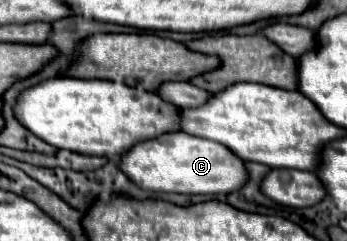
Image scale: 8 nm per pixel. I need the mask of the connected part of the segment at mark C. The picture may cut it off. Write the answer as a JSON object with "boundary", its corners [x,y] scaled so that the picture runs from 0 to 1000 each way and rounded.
{"boundary":[[[481,548],[458,573],[412,581],[343,656],[343,705],[401,780],[435,797],[510,805],[654,805],[695,780],[712,747],[700,664],[666,639],[648,606],[545,564],[533,548]]]}

